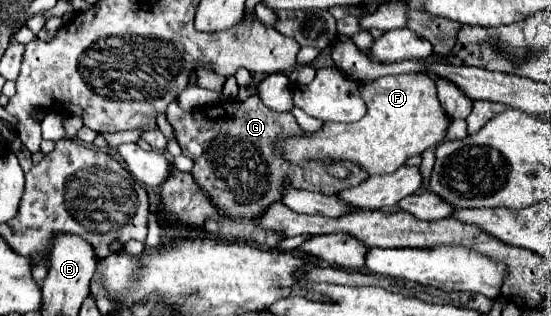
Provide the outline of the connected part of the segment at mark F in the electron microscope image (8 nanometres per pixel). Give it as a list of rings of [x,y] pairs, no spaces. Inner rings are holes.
[[[401,74],[383,76],[361,88],[361,96],[367,104],[367,114],[351,124],[327,122],[319,132],[305,138],[285,138],[283,158],[293,164],[303,164],[303,160],[315,158],[327,160],[351,160],[357,162],[369,174],[389,174],[407,162],[407,158],[437,146],[451,124],[449,116],[443,112],[435,80],[427,74]]]

